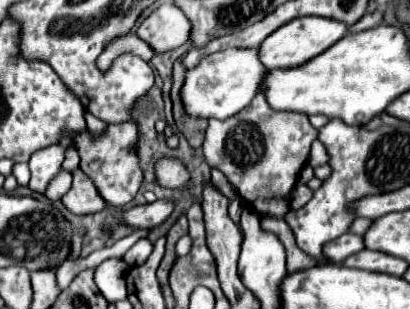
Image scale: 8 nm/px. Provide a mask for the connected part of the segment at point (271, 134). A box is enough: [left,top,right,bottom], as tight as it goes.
[202,91,318,217]

